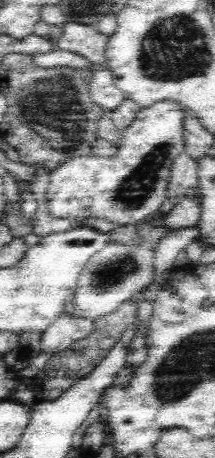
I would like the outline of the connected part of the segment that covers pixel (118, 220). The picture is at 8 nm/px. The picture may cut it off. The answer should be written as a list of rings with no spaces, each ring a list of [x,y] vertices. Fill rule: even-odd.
[[[163,100],[158,101],[156,104],[150,105],[149,107],[142,108],[142,110],[137,114],[137,117],[133,120],[133,123],[129,125],[127,129],[124,129],[121,134],[121,143],[117,143],[117,153],[115,153],[113,158],[105,158],[92,155],[86,157],[73,157],[70,158],[64,165],[57,166],[57,169],[53,169],[50,172],[50,182],[46,190],[46,197],[48,199],[48,210],[53,217],[68,217],[77,225],[85,225],[84,220],[87,217],[101,217],[101,219],[107,219],[111,221],[114,225],[131,224],[136,225],[143,220],[148,220],[149,215],[155,213],[161,207],[161,203],[166,200],[166,193],[168,190],[168,179],[170,176],[170,171],[172,169],[175,159],[178,159],[179,155],[184,152],[185,144],[183,137],[184,121],[189,113],[186,109],[175,100]]]

